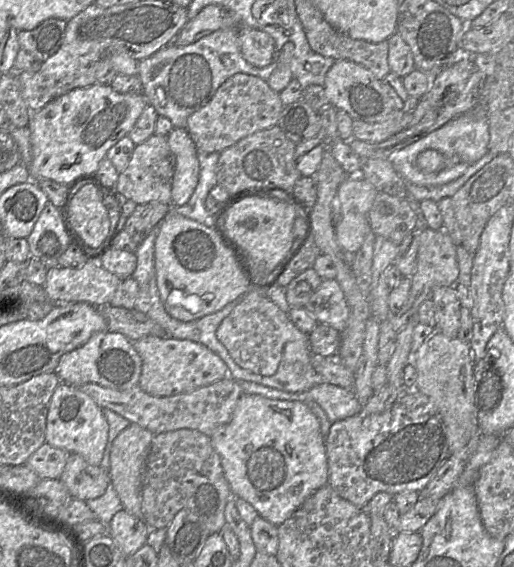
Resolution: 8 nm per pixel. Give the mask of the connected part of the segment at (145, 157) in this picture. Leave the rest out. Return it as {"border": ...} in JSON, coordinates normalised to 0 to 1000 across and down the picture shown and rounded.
{"border":[[[298,236],[280,250],[263,257],[245,298],[232,307],[222,339],[257,353],[267,362],[290,356],[333,360],[333,332],[340,300],[340,279],[325,240]]]}

